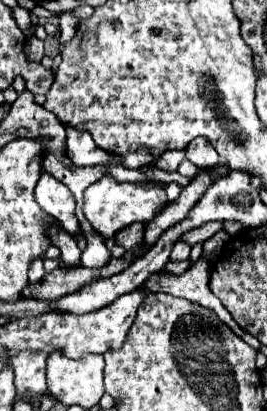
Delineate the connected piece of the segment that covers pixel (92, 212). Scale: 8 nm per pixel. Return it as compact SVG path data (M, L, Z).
M101 179L101 183L93 183L85 191L85 217L93 225L93 229L109 239L113 233L129 227L131 223L145 223L155 217L155 211L161 203L167 201L167 195L161 187L133 187L131 183L113 183L113 179Z

